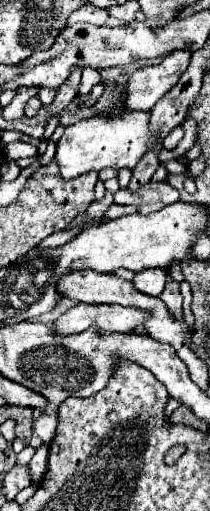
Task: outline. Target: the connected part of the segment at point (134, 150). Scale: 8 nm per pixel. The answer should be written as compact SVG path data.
M126 110L120 118L104 118L94 116L80 120L76 124L70 124L64 128L62 138L56 142L56 154L54 162L60 168L60 174L64 178L76 178L90 170L102 170L102 168L134 168L136 162L144 156L144 152L156 144L156 136L148 130L148 112L136 112Z

